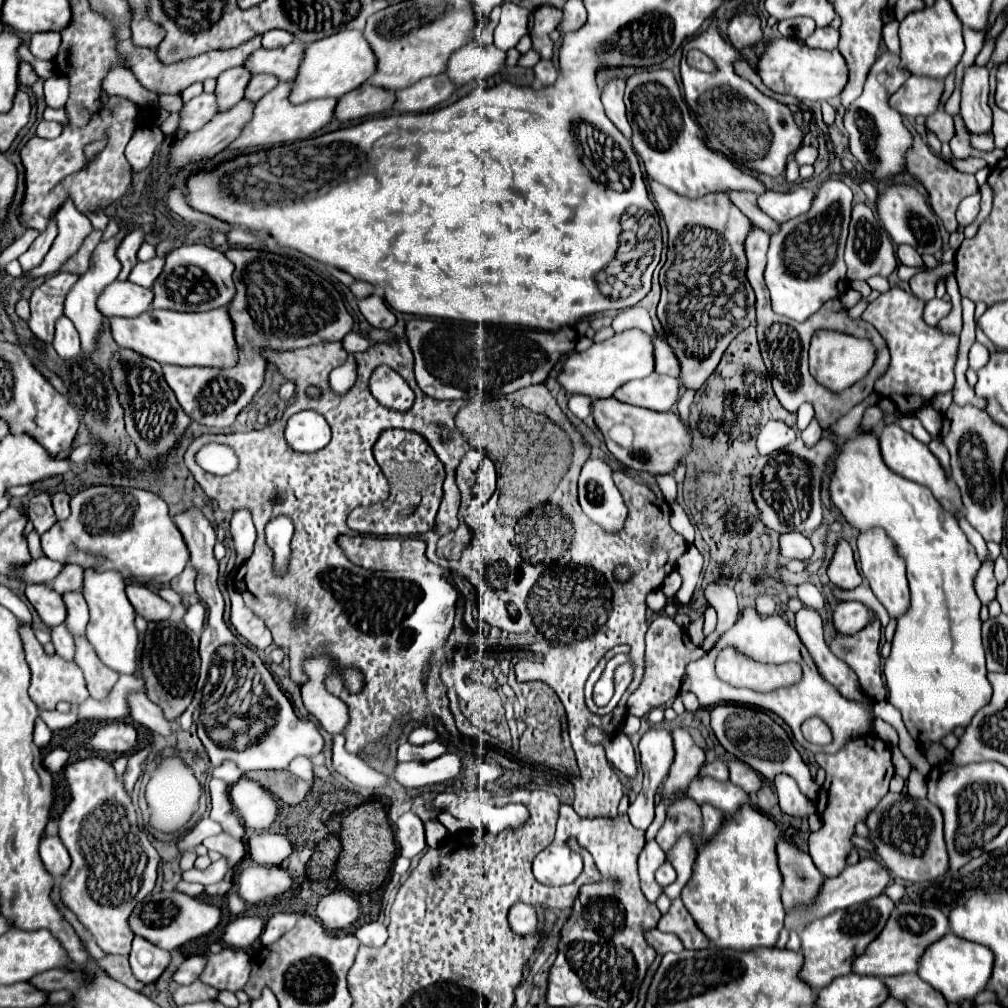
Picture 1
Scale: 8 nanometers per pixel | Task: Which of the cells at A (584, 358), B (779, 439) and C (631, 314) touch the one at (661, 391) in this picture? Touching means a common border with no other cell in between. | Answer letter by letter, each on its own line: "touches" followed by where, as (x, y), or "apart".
A: touches (631, 380)
B: apart
C: apart

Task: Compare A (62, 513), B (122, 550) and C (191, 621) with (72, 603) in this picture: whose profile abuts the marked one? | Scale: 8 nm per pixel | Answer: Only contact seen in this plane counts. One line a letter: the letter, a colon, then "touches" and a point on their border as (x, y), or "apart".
A: apart
B: apart
C: apart

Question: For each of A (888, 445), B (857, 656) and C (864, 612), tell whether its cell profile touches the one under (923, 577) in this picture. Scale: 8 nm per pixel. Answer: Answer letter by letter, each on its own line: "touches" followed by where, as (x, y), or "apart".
A: touches (910, 479)
B: touches (884, 680)
C: apart

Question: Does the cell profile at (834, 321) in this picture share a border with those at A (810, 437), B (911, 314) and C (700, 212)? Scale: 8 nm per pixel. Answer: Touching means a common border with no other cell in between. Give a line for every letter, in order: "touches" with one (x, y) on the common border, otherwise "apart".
A: touches (820, 425)
B: touches (886, 346)
C: touches (747, 276)

